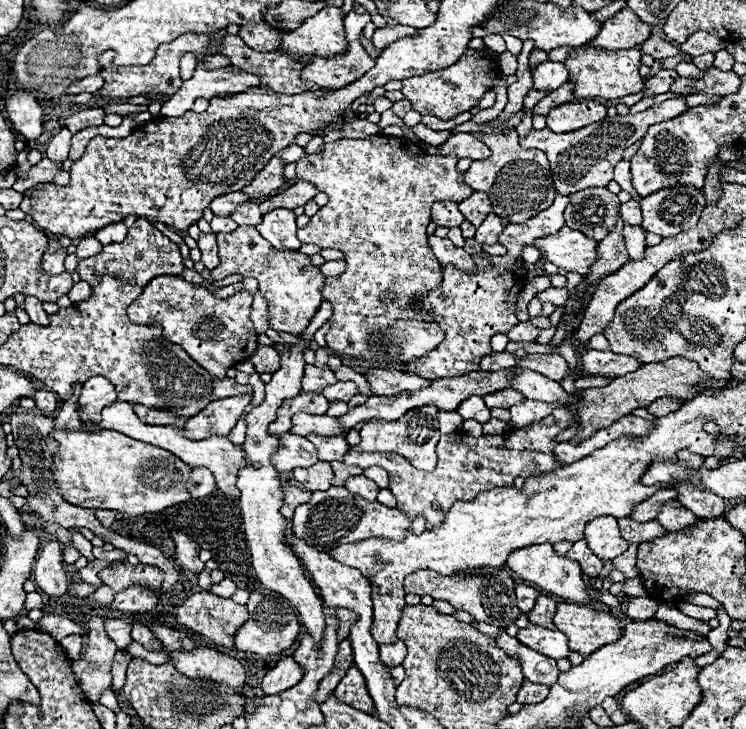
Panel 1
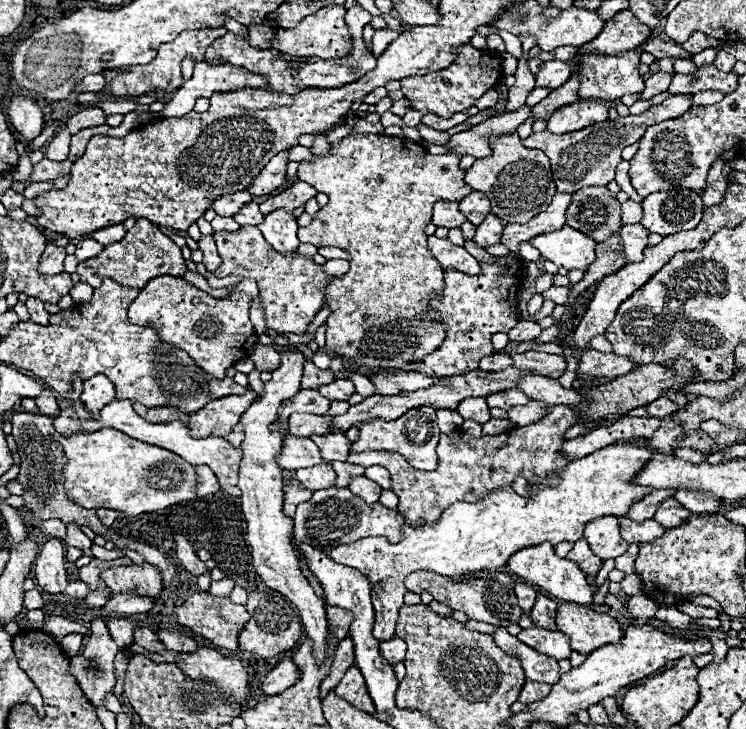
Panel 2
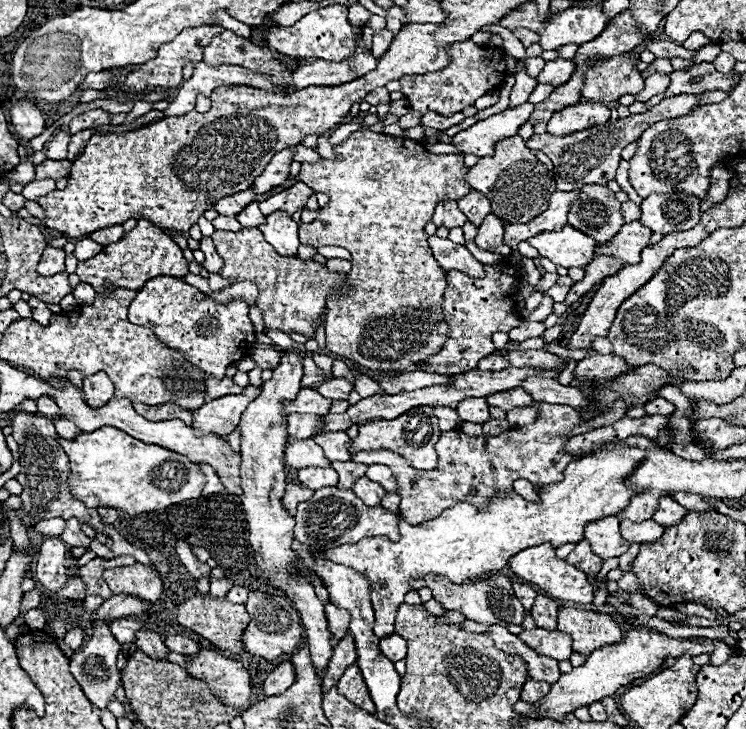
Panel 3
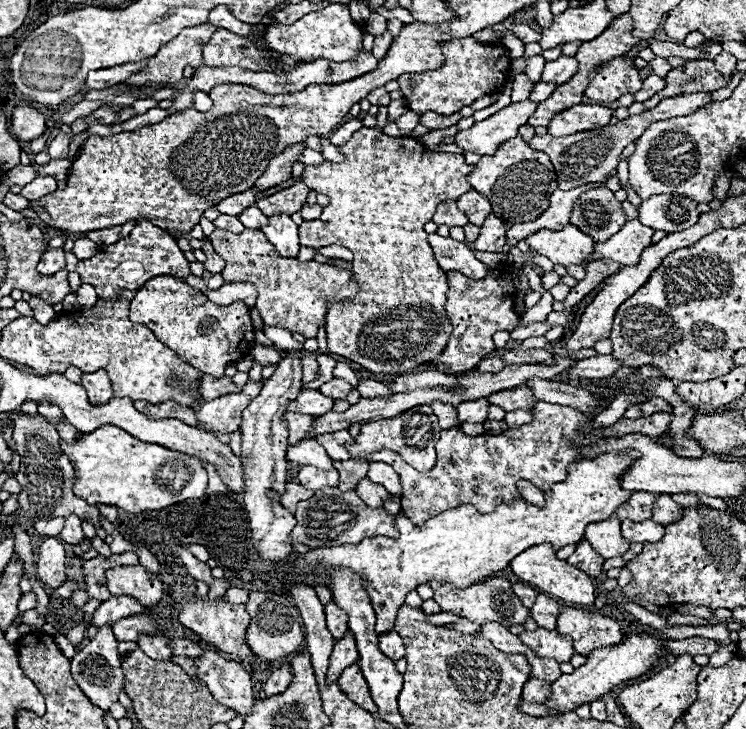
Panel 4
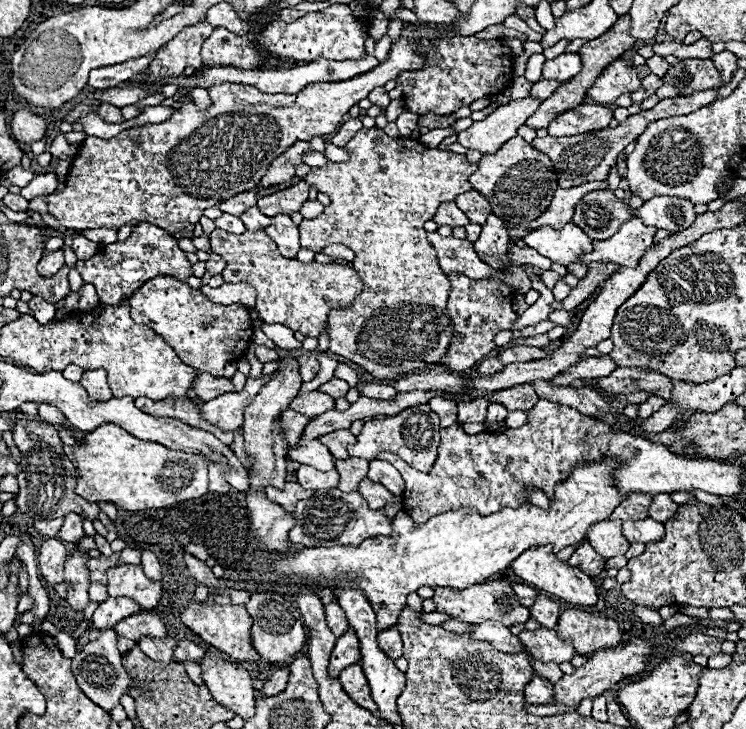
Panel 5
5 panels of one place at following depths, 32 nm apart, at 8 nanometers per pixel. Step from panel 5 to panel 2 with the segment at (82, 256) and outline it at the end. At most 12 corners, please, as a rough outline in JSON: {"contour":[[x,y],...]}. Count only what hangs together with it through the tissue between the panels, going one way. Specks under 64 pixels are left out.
{"contour":[[92,238],[76,244],[74,256],[82,262],[102,252],[102,244]]}

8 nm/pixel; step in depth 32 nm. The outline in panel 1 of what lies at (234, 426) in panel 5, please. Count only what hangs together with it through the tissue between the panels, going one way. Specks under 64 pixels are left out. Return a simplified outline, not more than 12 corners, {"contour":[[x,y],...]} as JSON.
{"contour":[[252,394],[214,400],[186,436],[228,436]]}

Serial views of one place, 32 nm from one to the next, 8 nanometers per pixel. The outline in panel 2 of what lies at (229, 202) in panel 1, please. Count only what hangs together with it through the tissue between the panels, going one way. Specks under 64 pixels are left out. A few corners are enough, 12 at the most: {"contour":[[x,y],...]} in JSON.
{"contour":[[250,192],[218,198],[212,208],[218,216],[234,216],[252,202]]}

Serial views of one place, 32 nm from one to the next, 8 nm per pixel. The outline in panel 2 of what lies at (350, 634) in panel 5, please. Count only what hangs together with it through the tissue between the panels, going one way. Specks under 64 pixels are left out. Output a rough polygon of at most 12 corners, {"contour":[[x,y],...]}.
{"contour":[[346,636],[336,646],[332,668],[322,680],[324,698],[354,664],[354,644]]}

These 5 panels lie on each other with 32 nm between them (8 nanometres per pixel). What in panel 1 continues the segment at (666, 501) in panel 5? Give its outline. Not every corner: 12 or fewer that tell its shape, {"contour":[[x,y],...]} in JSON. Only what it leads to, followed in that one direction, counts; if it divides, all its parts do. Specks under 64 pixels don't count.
{"contour":[[670,500],[656,518],[668,532],[692,526],[696,516]]}

